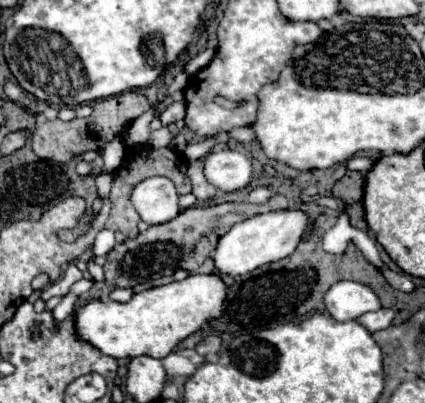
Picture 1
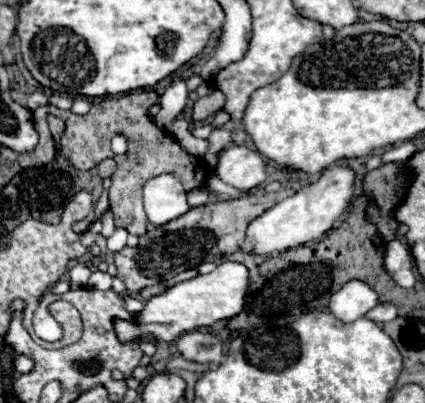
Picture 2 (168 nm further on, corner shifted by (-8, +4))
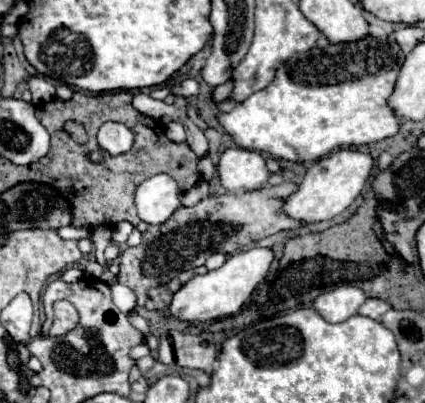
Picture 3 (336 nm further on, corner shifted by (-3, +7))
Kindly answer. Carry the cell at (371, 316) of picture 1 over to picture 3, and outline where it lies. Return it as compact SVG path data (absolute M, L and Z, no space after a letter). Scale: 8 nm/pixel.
M367 299L361 307L359 307L359 315L365 315L365 317L371 317L371 319L379 319L385 311L389 311L389 303L381 301L381 299Z

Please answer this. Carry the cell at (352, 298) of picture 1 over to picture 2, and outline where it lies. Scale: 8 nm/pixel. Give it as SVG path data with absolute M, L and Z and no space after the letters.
M350 280L330 298L330 312L342 322L354 322L366 316L378 304L378 294L374 288L364 284L362 280Z

